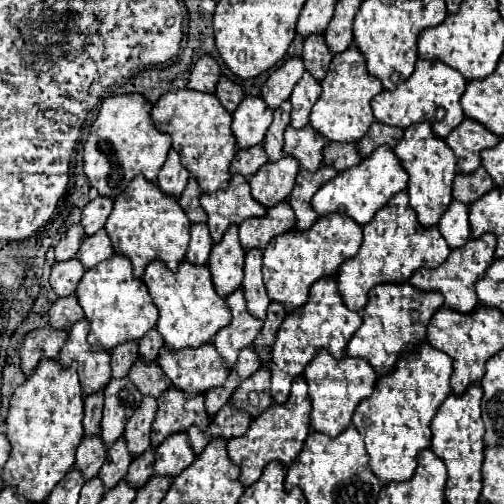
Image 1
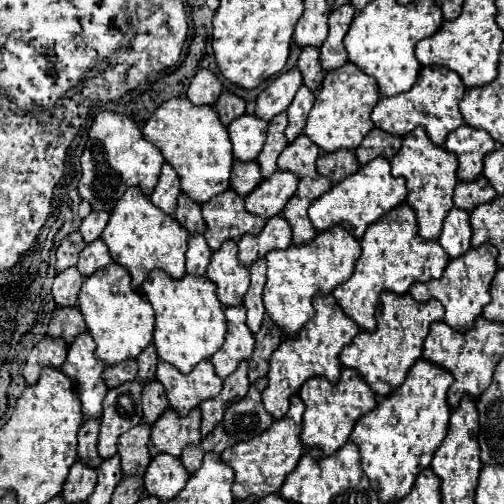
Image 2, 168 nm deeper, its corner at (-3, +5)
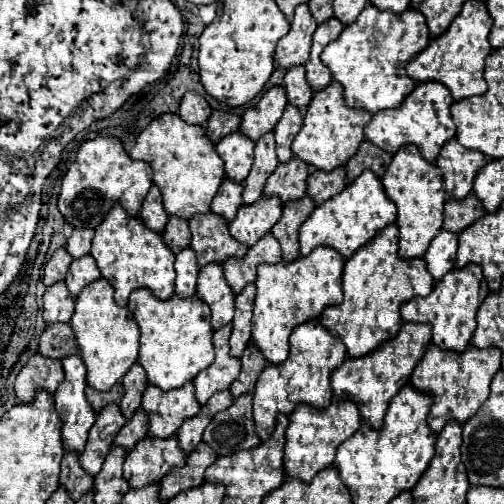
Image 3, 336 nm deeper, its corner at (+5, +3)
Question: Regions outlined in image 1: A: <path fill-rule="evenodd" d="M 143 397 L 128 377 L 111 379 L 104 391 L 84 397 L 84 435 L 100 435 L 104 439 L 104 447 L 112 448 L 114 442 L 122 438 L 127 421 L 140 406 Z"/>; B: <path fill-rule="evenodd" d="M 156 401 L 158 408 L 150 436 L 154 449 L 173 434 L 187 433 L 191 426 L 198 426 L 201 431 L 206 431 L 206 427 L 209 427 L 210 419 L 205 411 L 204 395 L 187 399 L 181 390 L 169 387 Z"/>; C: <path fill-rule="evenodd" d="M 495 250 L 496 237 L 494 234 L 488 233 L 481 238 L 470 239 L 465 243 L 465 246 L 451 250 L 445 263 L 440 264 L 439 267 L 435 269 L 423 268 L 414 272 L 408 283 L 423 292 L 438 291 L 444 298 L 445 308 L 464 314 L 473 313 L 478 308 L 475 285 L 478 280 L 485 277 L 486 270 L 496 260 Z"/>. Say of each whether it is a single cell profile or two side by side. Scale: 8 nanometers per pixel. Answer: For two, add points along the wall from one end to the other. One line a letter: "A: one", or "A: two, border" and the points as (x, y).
A: two, border (103, 391), (102, 413), (100, 434)
B: one
C: one

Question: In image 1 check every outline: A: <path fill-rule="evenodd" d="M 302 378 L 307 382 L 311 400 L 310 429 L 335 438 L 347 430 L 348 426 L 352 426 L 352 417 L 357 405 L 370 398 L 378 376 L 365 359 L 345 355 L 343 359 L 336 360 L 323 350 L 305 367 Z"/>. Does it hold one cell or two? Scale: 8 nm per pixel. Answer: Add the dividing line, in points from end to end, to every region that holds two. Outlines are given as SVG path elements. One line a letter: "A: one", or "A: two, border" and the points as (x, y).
A: one

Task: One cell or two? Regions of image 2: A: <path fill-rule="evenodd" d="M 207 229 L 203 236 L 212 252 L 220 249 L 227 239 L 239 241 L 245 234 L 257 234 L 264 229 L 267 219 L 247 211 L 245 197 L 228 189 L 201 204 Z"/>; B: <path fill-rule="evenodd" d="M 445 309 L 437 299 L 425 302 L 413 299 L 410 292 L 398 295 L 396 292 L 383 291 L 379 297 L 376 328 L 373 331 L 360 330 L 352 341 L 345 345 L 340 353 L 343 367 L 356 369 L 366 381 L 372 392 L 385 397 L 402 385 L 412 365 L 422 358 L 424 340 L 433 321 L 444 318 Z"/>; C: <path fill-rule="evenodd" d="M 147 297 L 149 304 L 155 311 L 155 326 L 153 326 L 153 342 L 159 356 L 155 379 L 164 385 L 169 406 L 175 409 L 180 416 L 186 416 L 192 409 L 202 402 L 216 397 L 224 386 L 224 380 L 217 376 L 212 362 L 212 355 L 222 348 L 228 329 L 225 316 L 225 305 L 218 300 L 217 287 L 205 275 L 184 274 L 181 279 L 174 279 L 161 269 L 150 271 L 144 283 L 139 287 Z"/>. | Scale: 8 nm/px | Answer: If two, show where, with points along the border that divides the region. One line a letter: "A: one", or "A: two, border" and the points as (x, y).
A: one
B: one
C: two, border (159, 360), (166, 360), (184, 373), (189, 372), (202, 359), (208, 360)

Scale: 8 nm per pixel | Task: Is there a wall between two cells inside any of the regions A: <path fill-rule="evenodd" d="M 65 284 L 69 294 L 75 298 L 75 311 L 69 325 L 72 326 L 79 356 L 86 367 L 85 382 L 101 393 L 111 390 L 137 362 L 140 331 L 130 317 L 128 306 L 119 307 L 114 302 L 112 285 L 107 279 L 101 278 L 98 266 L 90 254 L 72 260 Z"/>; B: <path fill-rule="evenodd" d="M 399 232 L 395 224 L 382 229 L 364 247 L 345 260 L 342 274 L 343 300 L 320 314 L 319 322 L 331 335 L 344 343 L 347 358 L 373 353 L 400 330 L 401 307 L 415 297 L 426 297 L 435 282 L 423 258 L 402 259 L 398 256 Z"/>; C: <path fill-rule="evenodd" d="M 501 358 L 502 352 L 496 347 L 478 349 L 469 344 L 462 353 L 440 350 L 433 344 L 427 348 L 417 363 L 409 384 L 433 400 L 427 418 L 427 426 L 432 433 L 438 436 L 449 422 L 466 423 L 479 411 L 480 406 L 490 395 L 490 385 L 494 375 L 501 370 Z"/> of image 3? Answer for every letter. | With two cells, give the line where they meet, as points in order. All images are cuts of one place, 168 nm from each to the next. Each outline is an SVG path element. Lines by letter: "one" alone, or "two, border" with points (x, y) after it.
A: two, border (100, 278), (90, 282), (75, 298)
B: one
C: one

